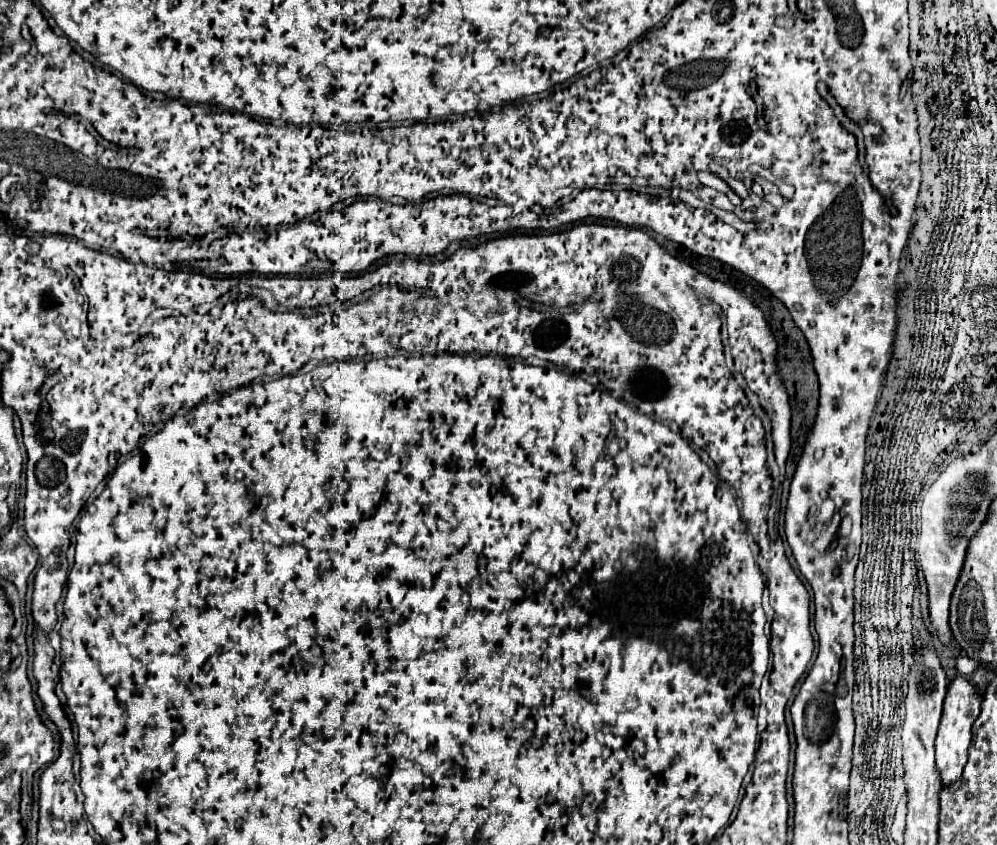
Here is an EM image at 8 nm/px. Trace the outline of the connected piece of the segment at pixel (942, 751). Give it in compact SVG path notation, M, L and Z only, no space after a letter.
M964 678L952 680L948 686L948 694L944 698L944 712L942 712L938 738L936 738L936 768L940 774L942 786L950 786L962 776L962 770L964 770L966 758L968 758L970 738L972 738L970 728L972 728L974 720L978 718L978 714L980 714L980 698L976 694L976 688L970 682L966 682Z

